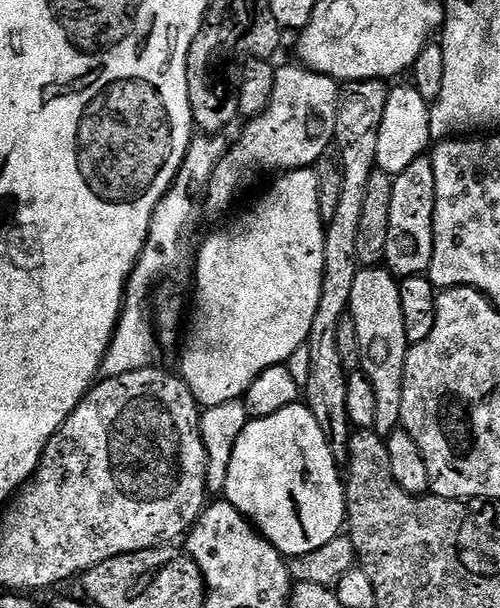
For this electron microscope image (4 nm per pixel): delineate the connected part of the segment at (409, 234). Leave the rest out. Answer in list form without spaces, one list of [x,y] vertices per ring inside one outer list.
[[[422,155],[402,174],[394,177],[390,198],[390,234],[386,238],[384,264],[397,277],[419,276],[427,273],[434,254],[434,166],[427,155]]]

